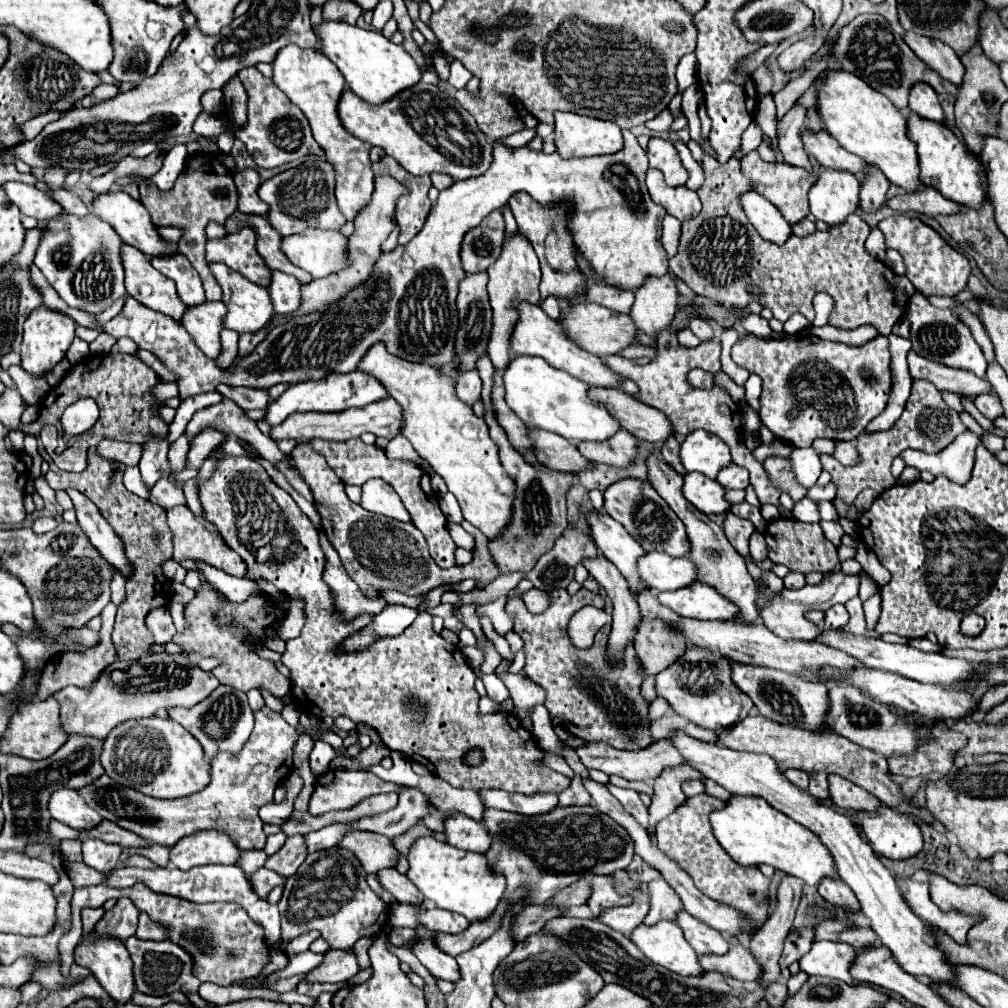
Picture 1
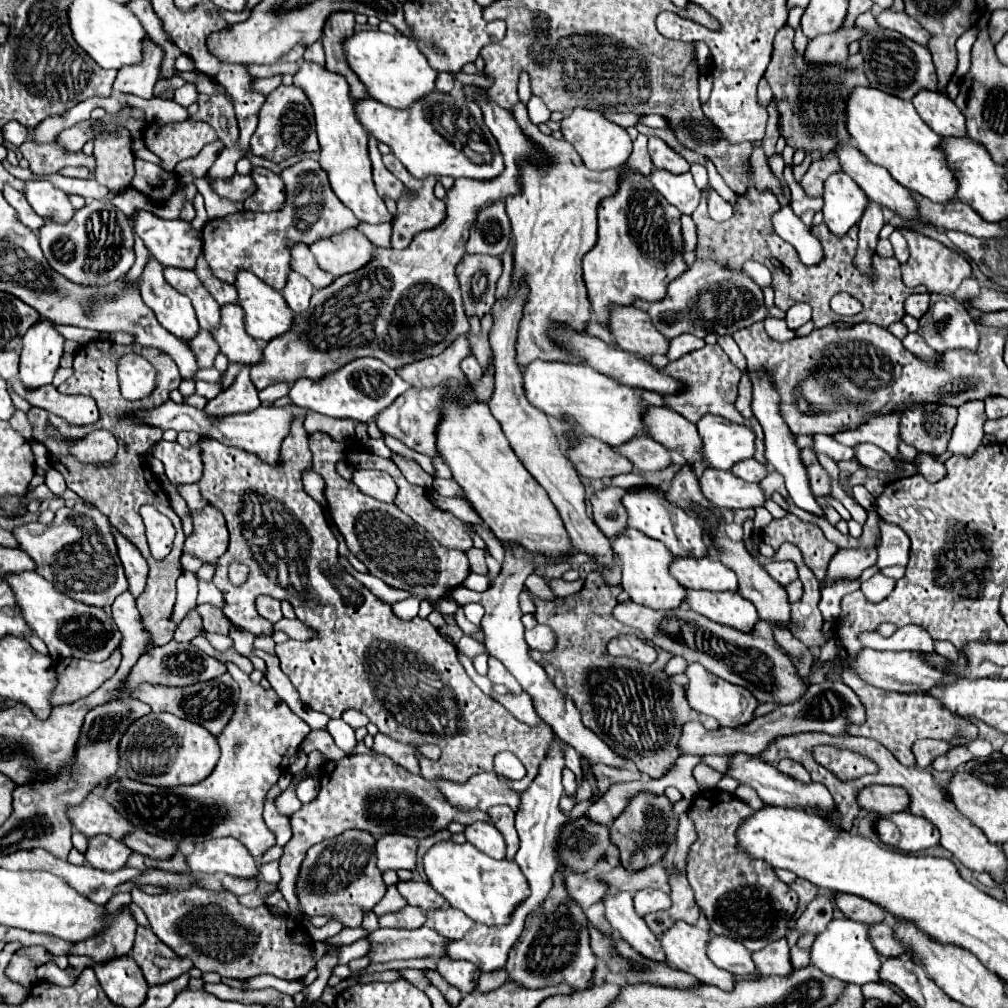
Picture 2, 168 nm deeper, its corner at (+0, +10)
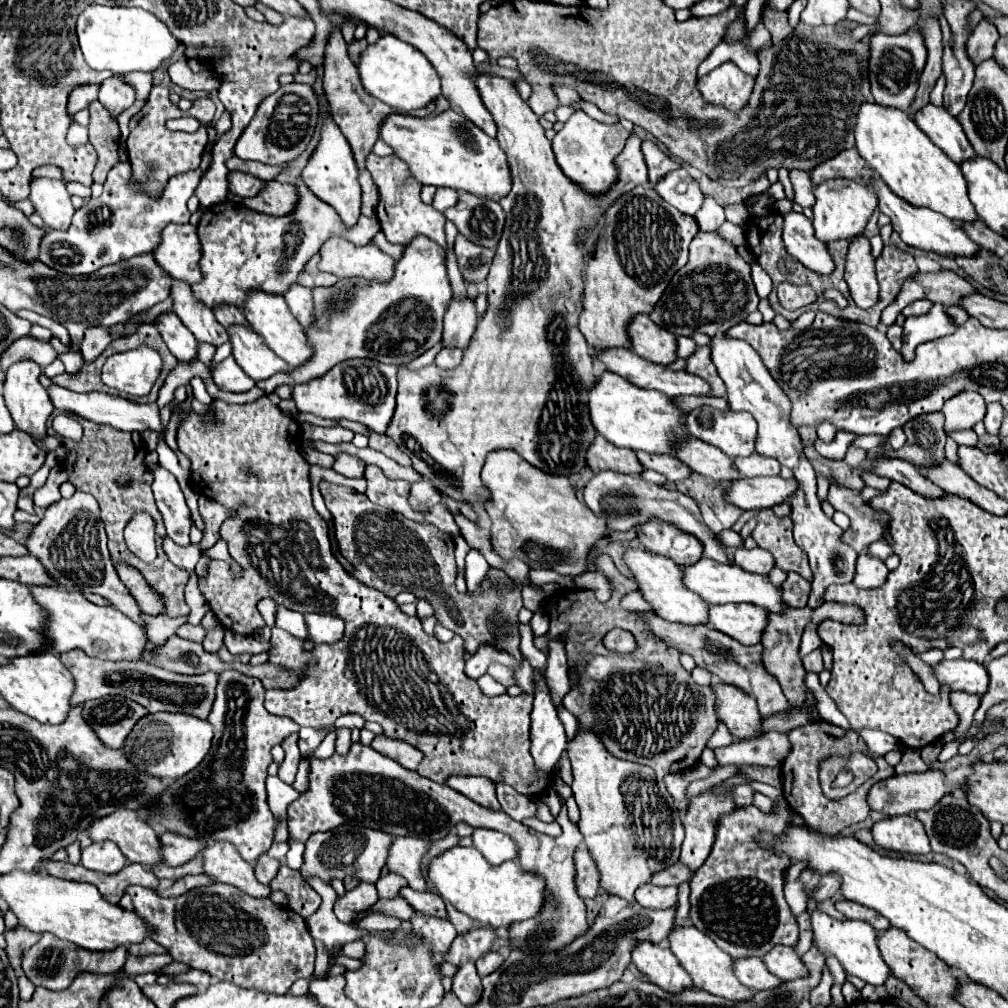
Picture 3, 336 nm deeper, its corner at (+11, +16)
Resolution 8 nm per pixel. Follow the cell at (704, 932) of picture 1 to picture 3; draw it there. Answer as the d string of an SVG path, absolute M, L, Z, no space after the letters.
M742 958L734 962L734 974L738 976L738 980L752 988L754 992L760 990L772 990L778 988L782 982L778 980L778 976L772 976L766 968L766 964L760 958Z

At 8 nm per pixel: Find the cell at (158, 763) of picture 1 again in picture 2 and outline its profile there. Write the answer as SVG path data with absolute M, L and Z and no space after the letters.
M169 712L147 714L135 720L119 742L119 768L127 778L151 786L181 786L205 780L219 762L217 738L203 726L187 722Z

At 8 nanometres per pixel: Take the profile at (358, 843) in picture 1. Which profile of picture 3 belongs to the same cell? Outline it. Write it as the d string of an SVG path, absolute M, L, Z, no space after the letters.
M412 836L394 838L388 854L390 872L404 876L408 880L408 886L414 890L420 890L420 892L428 890L428 884L420 866L420 860L428 852L428 848L430 844L420 838L412 838Z

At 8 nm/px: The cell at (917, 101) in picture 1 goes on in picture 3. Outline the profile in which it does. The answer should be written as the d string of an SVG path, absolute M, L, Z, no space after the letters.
M926 104L922 110L916 112L916 124L958 166L964 160L976 158L974 148L970 146L960 122L950 116L944 108Z

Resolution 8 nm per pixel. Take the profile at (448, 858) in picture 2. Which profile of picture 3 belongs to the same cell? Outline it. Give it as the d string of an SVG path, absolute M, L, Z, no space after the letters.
M456 846L436 860L432 860L428 878L440 892L440 896L450 902L462 914L490 924L492 928L510 928L510 924L528 920L540 912L544 906L544 878L520 868L518 862L504 862L492 866L476 848Z

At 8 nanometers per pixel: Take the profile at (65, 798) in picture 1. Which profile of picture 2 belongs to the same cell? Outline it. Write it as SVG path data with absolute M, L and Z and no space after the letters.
M99 792L87 794L87 798L75 806L67 806L67 816L71 818L73 828L89 838L107 834L121 840L131 830L131 824L109 802L105 802Z

